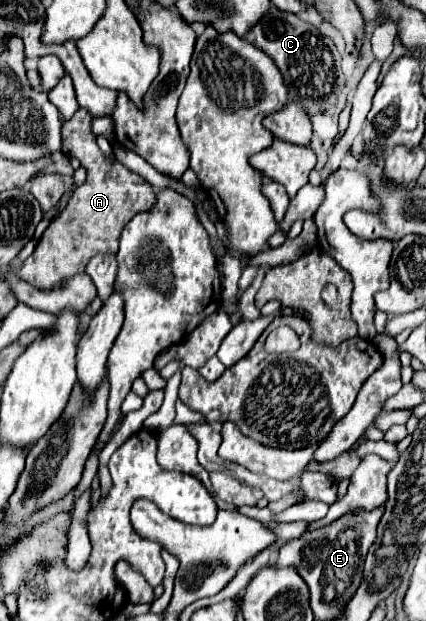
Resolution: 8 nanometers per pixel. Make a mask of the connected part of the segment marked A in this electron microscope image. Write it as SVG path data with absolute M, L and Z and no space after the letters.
M79 108L73 118L63 122L63 154L73 154L79 158L79 162L87 168L87 180L73 192L67 208L59 214L59 218L53 218L51 224L47 226L47 230L43 232L35 252L23 262L23 266L19 268L19 276L27 282L31 282L35 288L39 290L51 290L55 286L59 286L61 282L73 278L75 274L83 274L85 266L89 264L89 260L97 254L105 254L117 252L119 246L119 234L123 230L123 226L129 222L129 218L133 218L137 212L149 210L157 198L155 190L149 186L147 180L143 180L139 174L127 170L121 162L109 162L103 152L97 146L96 137L91 134L91 120L89 112L85 112L83 108Z

